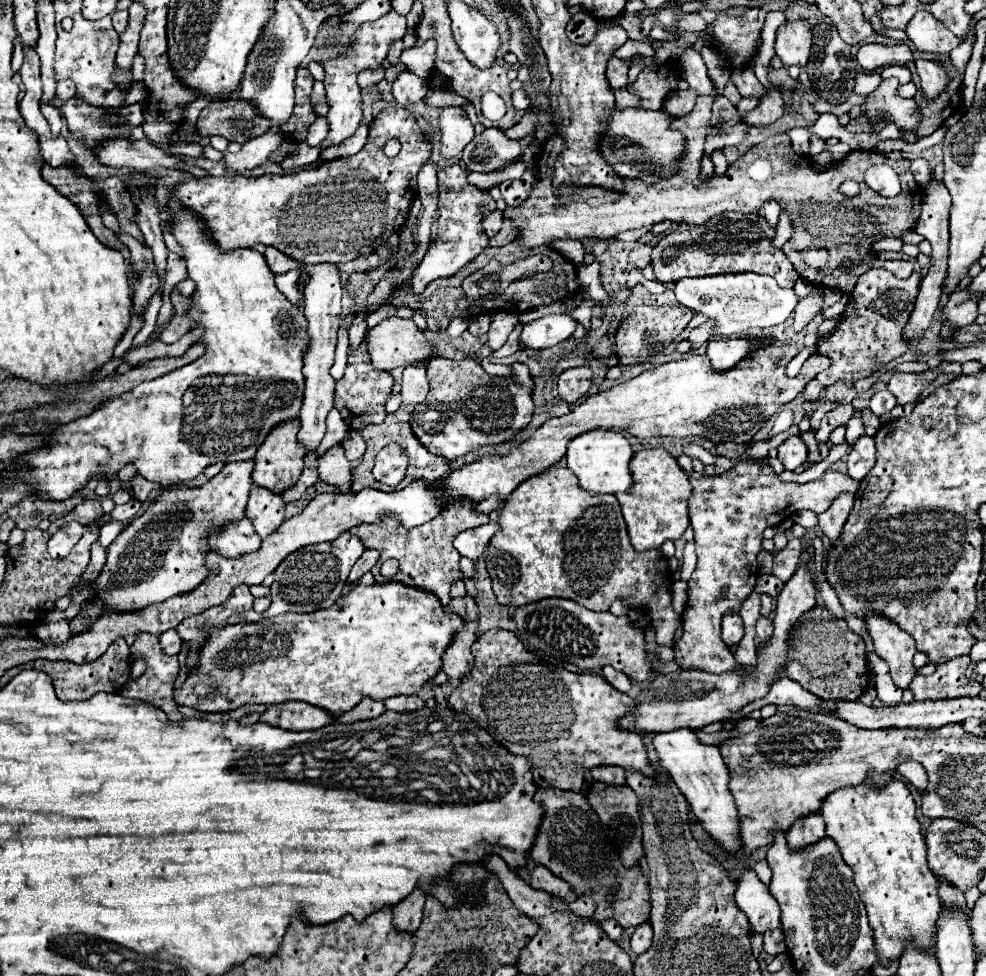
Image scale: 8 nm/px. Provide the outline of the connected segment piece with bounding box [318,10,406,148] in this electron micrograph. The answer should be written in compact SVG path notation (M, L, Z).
M390 10L388 14L384 14L382 18L374 20L374 22L366 22L362 24L356 34L352 36L352 44L348 46L346 54L340 56L328 56L330 46L328 44L320 44L318 46L318 54L324 56L324 60L320 62L326 78L324 78L324 86L326 86L326 100L330 106L328 112L328 124L330 124L330 132L326 136L326 140L322 142L322 148L332 146L332 144L340 144L344 138L350 138L362 120L362 90L358 86L358 72L366 70L366 68L380 68L382 60L386 58L390 46L396 40L402 40L406 34L406 18L400 16L396 10Z

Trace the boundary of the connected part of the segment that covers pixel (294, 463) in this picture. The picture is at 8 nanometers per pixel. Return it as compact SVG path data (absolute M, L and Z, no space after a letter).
M294 418L294 420L286 420L282 424L276 424L270 434L266 436L266 440L262 442L262 446L258 448L256 452L256 466L254 466L254 472L252 472L252 480L254 484L258 486L264 486L268 490L274 490L274 492L284 492L286 488L290 488L300 472L304 470L304 446L298 442L296 434L298 434L298 428L300 428L300 420Z

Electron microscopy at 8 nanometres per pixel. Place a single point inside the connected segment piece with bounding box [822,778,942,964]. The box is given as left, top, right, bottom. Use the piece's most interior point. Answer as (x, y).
(875, 826)

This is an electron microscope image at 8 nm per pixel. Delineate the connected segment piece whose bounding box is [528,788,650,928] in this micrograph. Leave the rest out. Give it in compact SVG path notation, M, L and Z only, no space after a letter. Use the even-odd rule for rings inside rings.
M538 788L534 802L544 808L544 816L536 834L536 842L528 852L530 858L536 864L546 866L554 876L568 882L576 898L590 896L596 902L596 912L592 916L594 922L600 924L608 920L608 916L614 918L622 928L646 922L650 914L648 878L642 874L640 866L626 868L618 858L618 850L612 844L604 844L604 836L598 828L600 824L586 796L570 790Z

